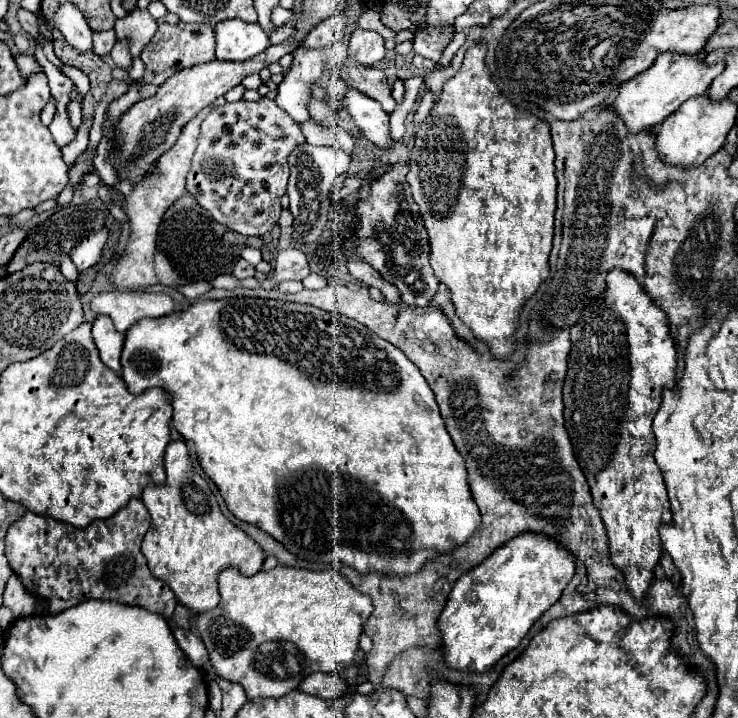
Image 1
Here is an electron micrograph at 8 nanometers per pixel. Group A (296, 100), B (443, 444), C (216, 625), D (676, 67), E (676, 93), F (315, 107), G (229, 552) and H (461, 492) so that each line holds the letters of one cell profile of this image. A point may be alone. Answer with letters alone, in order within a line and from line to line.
A
B H
C
D E
F
G

